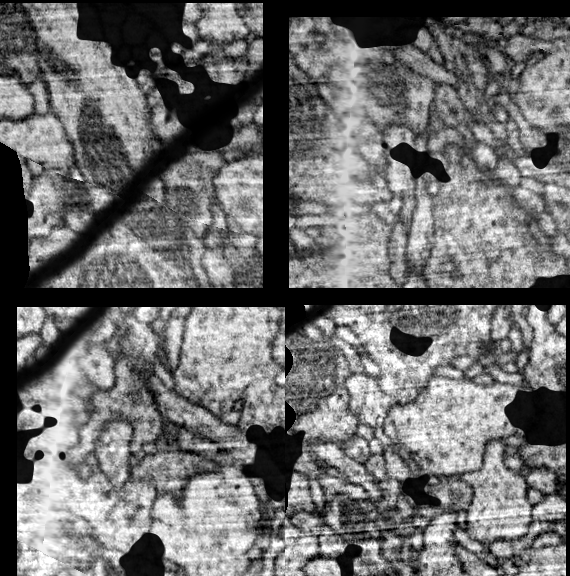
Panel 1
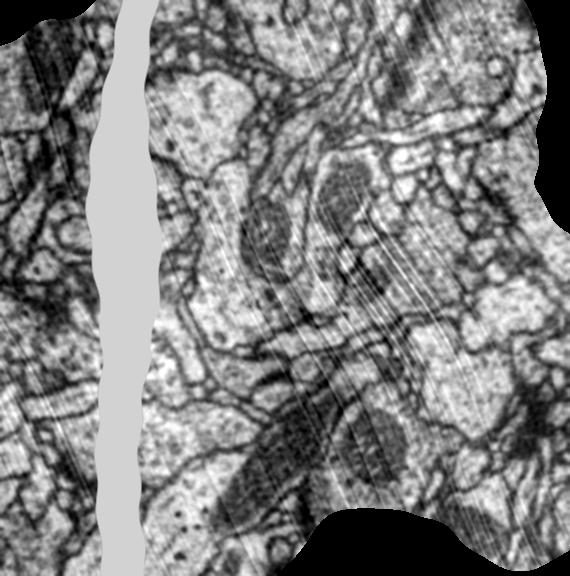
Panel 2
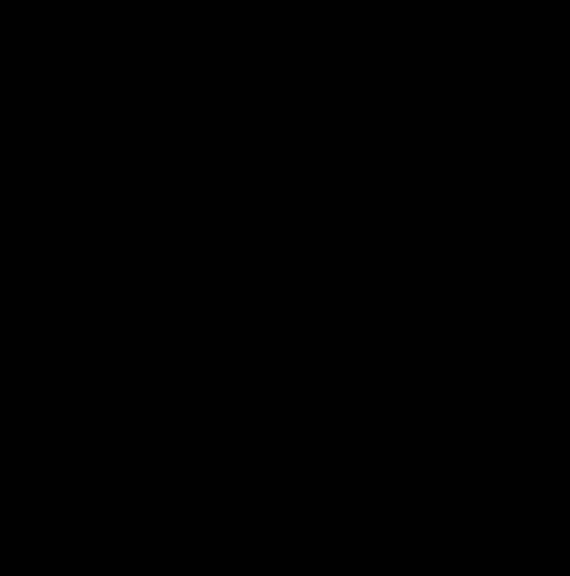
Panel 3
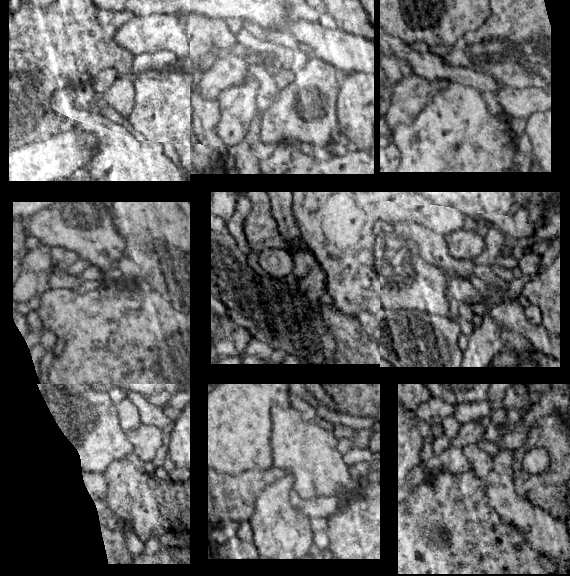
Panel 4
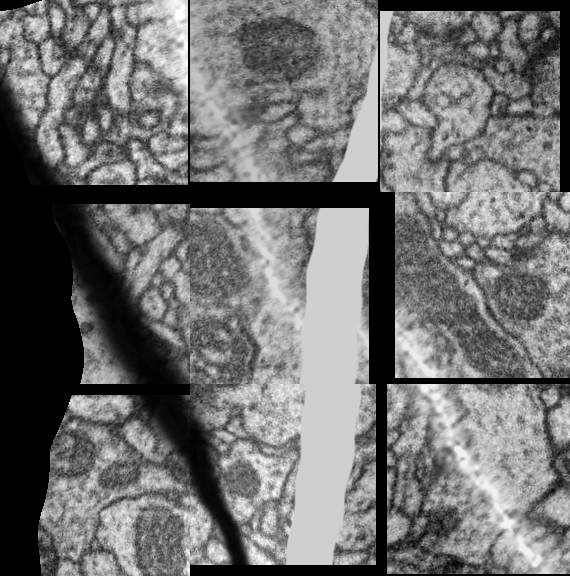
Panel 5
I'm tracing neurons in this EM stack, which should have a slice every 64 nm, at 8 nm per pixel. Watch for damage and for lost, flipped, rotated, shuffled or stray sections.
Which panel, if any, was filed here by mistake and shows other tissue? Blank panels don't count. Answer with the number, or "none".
none

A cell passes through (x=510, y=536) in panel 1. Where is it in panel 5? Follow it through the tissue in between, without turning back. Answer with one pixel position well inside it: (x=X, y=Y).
(x=421, y=187)

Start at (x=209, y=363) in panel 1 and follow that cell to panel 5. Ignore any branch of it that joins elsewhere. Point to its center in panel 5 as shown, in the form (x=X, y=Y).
(x=162, y=550)

